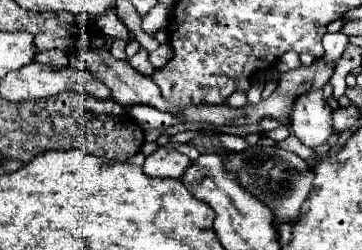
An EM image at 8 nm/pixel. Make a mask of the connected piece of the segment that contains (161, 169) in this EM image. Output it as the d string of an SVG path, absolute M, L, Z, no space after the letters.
M160 146L154 154L146 156L144 162L144 172L148 176L170 176L170 178L180 178L186 172L186 166L190 166L190 158L182 152L178 152L172 146Z

